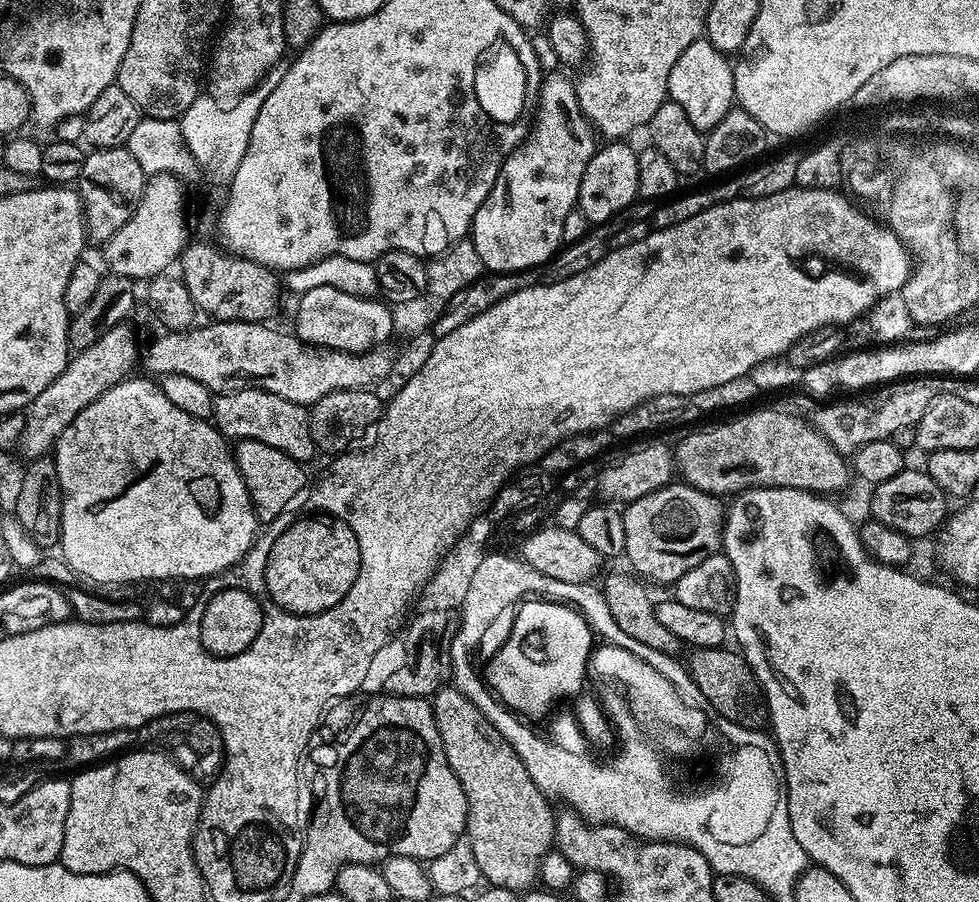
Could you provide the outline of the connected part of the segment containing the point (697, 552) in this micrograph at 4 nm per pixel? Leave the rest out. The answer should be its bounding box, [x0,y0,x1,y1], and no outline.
[623,482,726,585]

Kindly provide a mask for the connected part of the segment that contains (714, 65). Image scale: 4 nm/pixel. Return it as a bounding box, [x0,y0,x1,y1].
[668,38,736,134]

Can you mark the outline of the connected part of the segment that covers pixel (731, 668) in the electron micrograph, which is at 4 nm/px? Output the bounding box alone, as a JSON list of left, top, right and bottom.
[690,646,768,730]

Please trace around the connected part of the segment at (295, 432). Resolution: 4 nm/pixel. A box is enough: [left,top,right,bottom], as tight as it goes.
[212,388,318,462]

